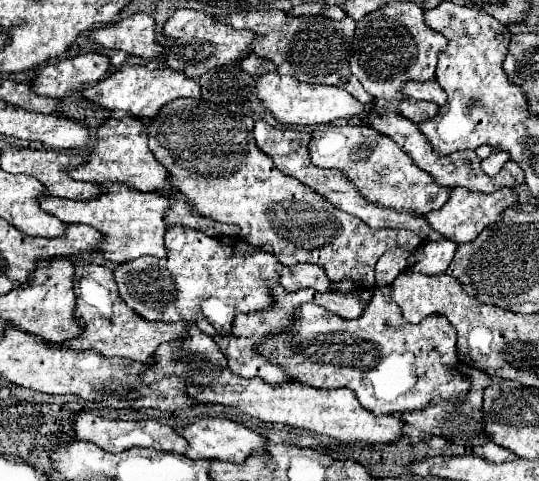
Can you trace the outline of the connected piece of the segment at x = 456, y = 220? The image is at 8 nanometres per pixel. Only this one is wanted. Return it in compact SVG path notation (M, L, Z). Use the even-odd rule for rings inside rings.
M454 187L450 191L450 199L446 201L446 205L442 209L438 209L438 211L430 211L426 215L426 221L444 239L450 239L454 243L468 243L468 241L474 241L484 227L488 227L494 221L500 221L502 211L506 207L510 207L512 203L516 203L516 193L512 189L500 189L496 193L484 195L484 193L472 193L472 191L464 189L464 187Z

